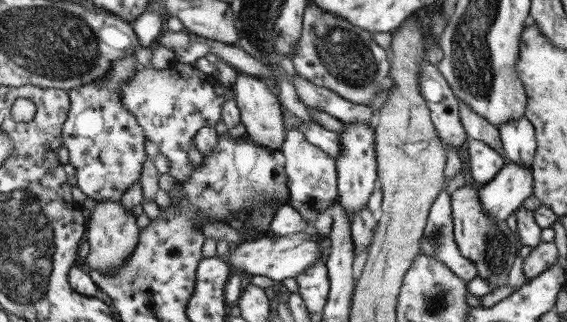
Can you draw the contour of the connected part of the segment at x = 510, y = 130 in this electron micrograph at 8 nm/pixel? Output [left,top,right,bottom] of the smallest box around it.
[499,117,536,168]

